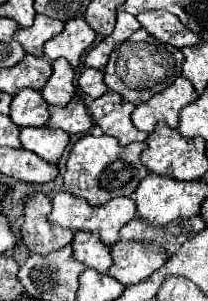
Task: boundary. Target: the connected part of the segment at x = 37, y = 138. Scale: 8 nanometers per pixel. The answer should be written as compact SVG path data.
M26 127L20 129L20 143L24 149L36 153L44 161L56 163L68 145L68 133L48 127Z

